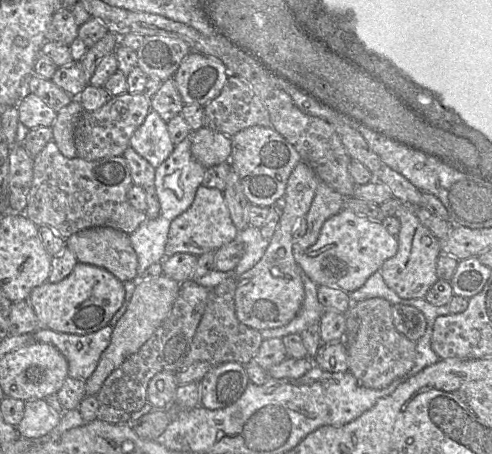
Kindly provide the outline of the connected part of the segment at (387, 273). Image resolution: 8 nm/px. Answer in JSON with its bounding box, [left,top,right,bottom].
[380,203,442,299]

